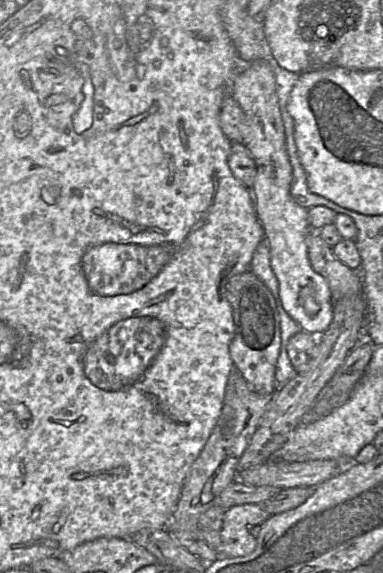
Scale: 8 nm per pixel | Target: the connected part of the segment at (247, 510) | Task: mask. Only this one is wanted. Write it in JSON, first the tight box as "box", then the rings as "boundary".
{"box":[219,503,270,557],"boundary":[[[257,503],[234,505],[222,516],[219,556],[241,557],[251,554],[256,548],[258,527],[270,516]]]}

